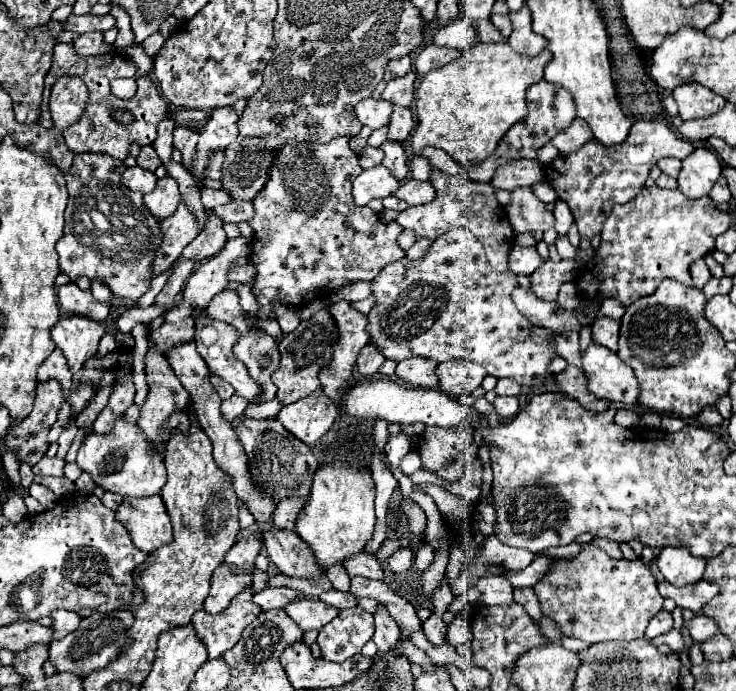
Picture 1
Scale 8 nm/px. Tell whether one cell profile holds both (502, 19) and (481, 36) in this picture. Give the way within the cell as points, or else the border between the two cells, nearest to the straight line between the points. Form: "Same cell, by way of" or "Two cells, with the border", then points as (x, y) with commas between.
Two cells, with the border (489, 18), (492, 21), (492, 24), (500, 31), (500, 34), (506, 40)

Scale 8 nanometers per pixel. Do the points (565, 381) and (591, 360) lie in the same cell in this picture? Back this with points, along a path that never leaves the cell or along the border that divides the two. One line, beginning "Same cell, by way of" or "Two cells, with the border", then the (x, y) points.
Two cells, with the border (582, 367), (588, 390), (594, 396), (613, 405)

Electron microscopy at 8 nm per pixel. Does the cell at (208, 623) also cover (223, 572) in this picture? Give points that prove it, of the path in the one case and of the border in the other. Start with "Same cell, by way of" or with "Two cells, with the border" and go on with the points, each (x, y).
Two cells, with the border (203, 609), (210, 614), (219, 614), (228, 608), (230, 602), (244, 588), (251, 586)

